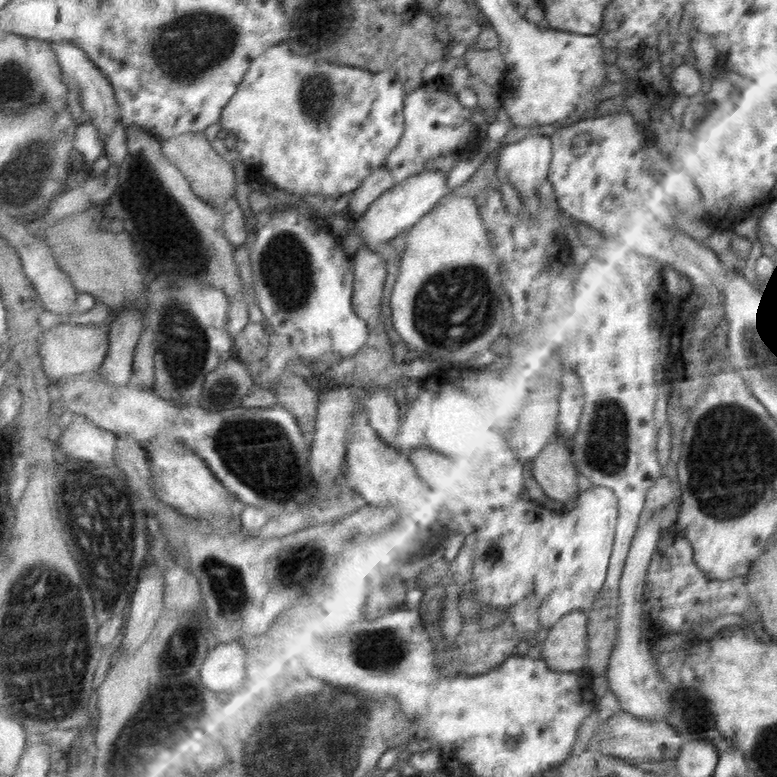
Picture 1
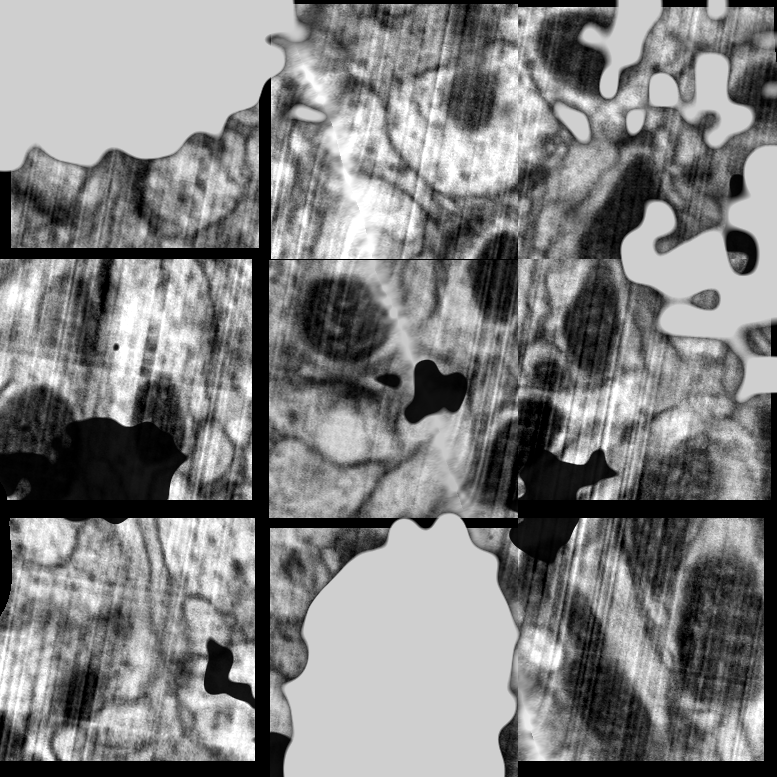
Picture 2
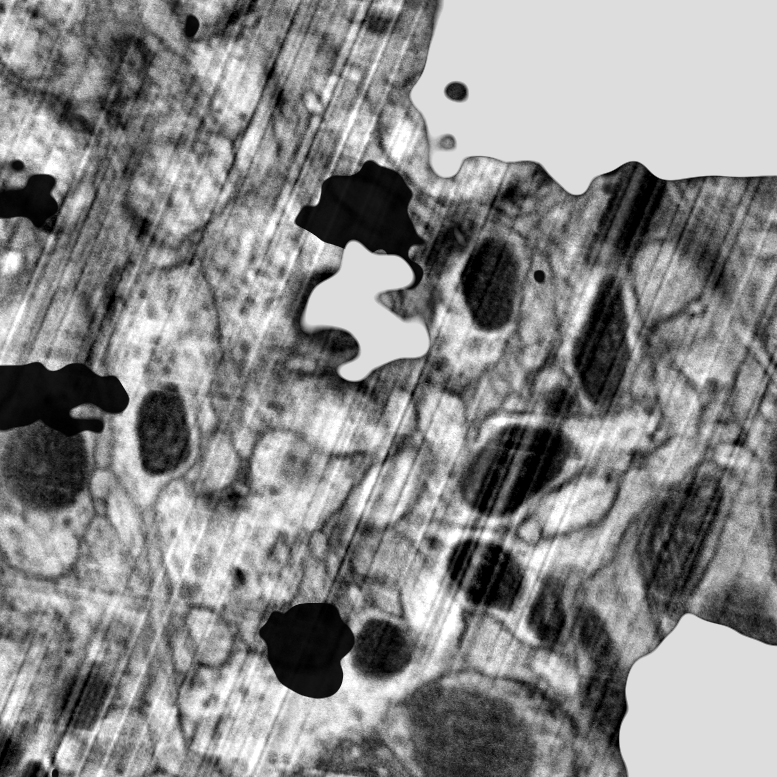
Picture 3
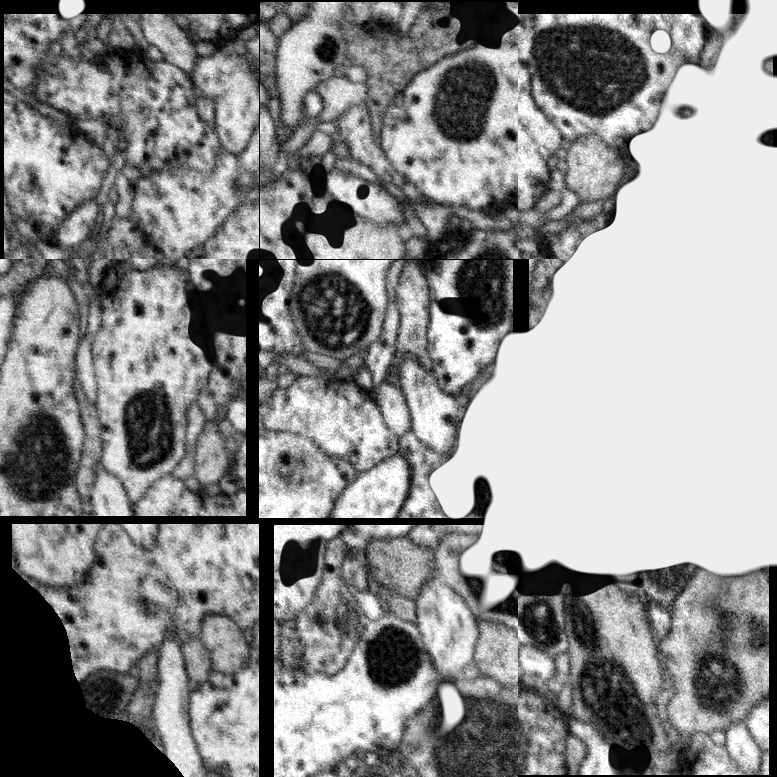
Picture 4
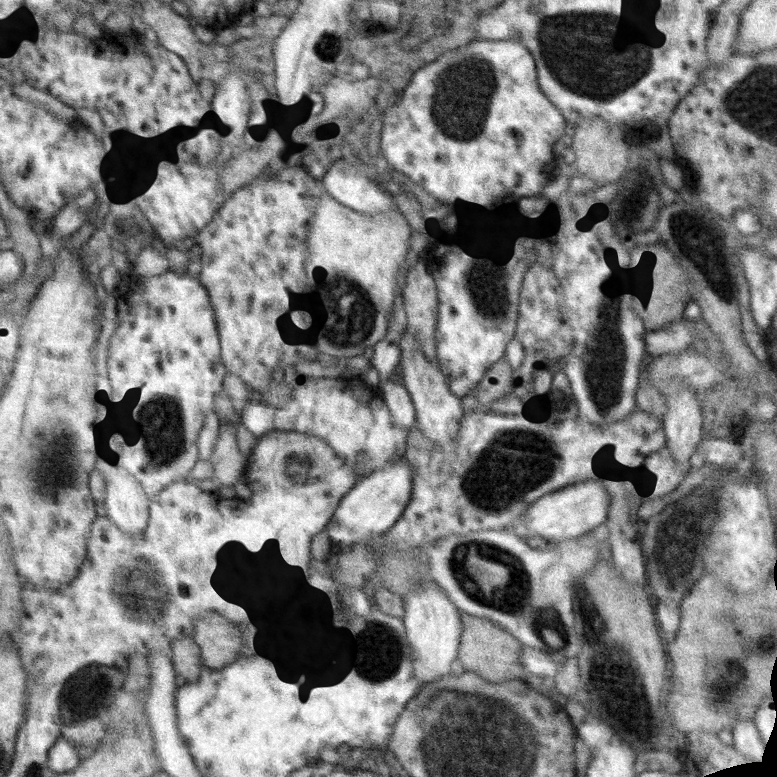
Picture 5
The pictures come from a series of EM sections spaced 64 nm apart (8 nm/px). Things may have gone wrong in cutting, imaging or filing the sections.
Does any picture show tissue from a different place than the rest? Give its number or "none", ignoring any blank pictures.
none

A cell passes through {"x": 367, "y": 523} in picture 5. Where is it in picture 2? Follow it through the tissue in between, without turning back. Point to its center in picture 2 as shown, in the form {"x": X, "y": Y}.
{"x": 407, "y": 496}

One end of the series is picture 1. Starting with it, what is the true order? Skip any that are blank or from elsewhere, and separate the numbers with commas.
1, 2, 3, 4, 5

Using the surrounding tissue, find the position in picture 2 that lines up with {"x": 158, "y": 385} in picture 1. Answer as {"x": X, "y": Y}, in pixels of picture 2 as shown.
{"x": 614, "y": 365}

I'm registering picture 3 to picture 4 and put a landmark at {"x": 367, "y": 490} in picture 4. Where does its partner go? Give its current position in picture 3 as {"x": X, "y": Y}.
{"x": 373, "y": 489}

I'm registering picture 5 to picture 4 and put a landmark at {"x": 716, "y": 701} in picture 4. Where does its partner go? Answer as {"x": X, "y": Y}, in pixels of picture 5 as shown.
{"x": 724, "y": 704}

